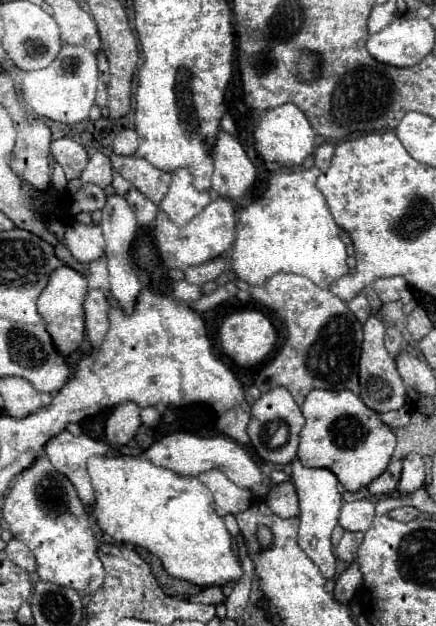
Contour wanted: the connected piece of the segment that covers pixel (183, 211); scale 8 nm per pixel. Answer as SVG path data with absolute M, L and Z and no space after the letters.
M176 169L172 173L170 189L160 203L160 209L170 215L178 225L186 225L194 215L198 215L210 201L208 191L198 191L192 183L192 171Z

